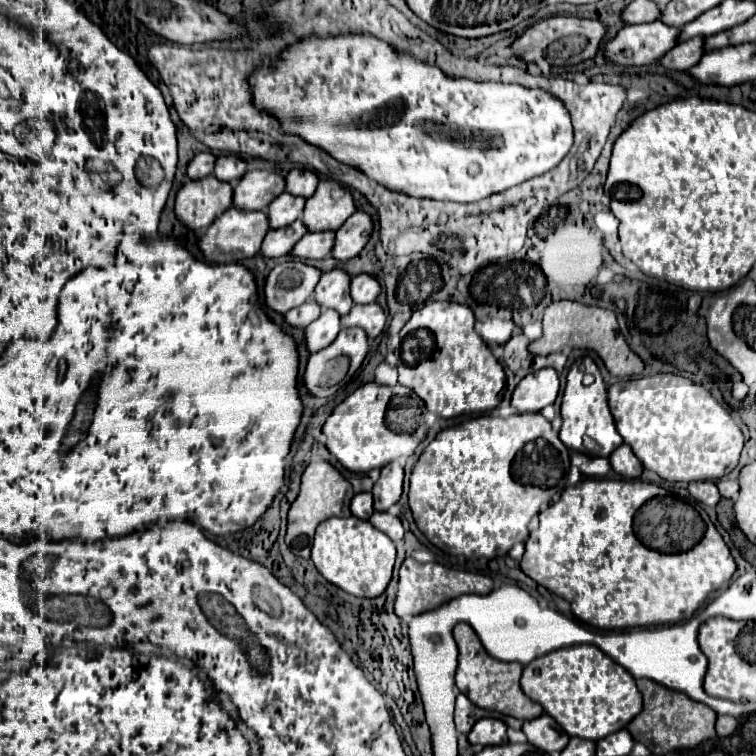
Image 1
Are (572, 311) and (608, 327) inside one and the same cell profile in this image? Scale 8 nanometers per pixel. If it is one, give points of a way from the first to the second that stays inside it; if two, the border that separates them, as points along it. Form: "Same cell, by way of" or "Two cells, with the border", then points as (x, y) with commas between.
Same cell, by way of (606, 327)

